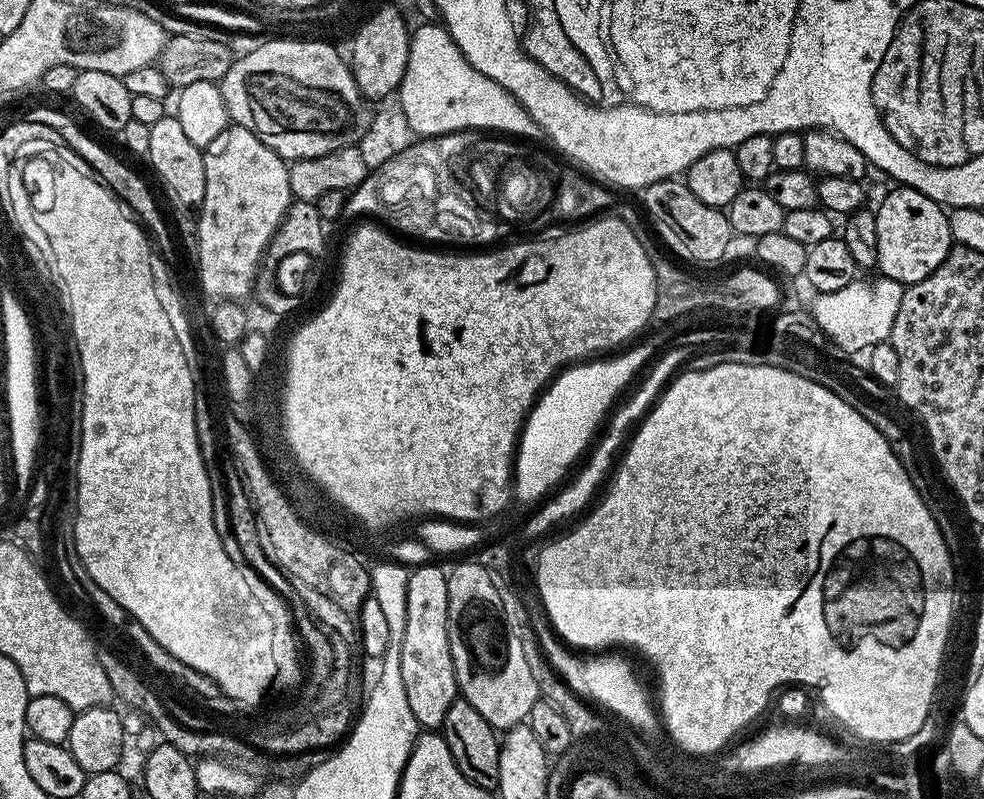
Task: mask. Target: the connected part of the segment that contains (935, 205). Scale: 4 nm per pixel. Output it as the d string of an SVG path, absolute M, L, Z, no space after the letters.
M893 187L893 192L875 209L878 222L878 262L879 275L907 286L922 282L938 266L942 266L948 252L954 246L950 234L948 212L938 201L930 199L913 188Z

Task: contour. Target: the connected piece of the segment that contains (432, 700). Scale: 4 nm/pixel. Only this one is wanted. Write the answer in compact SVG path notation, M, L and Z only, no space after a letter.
M435 562L413 567L408 573L406 586L406 634L402 638L400 661L402 682L406 686L406 698L410 698L410 710L414 710L417 725L424 730L436 730L446 718L446 710L458 698L454 658L450 658L450 634L448 633L448 572Z

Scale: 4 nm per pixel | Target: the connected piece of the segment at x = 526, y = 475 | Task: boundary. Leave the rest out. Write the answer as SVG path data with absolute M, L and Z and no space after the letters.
M650 344L629 347L620 356L581 362L559 373L533 405L521 431L514 460L514 494L524 502L544 495L558 483L591 440L608 408L636 372L647 362L654 348Z

